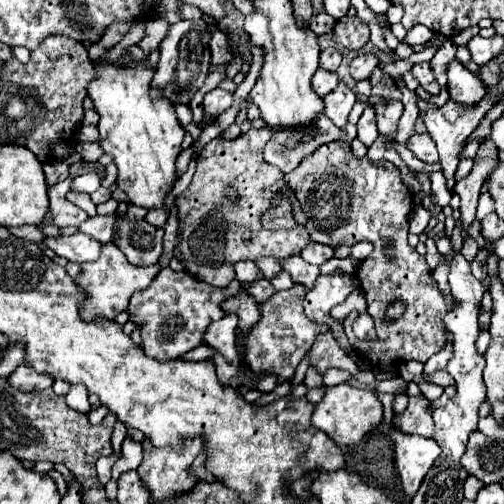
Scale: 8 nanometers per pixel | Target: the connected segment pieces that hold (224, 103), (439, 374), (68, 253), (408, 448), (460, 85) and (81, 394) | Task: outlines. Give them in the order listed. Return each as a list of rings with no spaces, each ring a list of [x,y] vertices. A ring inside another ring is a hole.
[[[212,90],[204,96],[204,124],[208,124],[208,118],[220,116],[226,108],[232,104],[232,94],[226,90]]]
[[[442,368],[442,370],[436,370],[434,374],[426,374],[426,378],[424,378],[426,382],[430,382],[430,384],[438,384],[438,386],[450,386],[450,384],[454,384],[454,378],[448,374],[448,370],[446,368]]]
[[[76,232],[72,236],[46,236],[44,238],[46,248],[54,250],[58,256],[70,260],[70,262],[92,262],[100,256],[100,248],[102,244],[98,240],[94,240],[88,234]]]
[[[390,424],[390,432],[392,432],[392,440],[394,440],[394,452],[396,452],[396,468],[398,468],[398,476],[402,482],[402,490],[406,496],[414,496],[416,490],[420,488],[426,472],[430,470],[430,466],[434,464],[434,460],[440,456],[440,448],[436,446],[436,442],[432,442],[432,438],[420,438],[420,436],[410,436],[410,434],[400,434],[398,430],[392,428]]]
[[[454,60],[448,66],[448,90],[450,98],[466,108],[476,106],[486,96],[486,90],[482,82],[476,78],[476,74],[466,70],[458,60]]]
[[[74,384],[70,386],[70,392],[66,394],[66,404],[74,410],[80,410],[84,414],[88,414],[91,410],[90,402],[88,402],[88,390],[84,384]]]

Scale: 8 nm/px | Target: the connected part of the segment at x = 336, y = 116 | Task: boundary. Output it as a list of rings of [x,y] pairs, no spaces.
[[[340,82],[338,88],[328,96],[324,96],[322,100],[324,100],[324,114],[332,118],[336,126],[344,126],[348,122],[348,114],[356,102],[356,96],[344,82]]]

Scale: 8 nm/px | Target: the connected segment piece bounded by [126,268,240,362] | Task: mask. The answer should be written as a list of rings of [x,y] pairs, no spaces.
[[[164,268],[146,290],[136,292],[130,298],[126,312],[130,314],[130,320],[140,328],[144,354],[154,360],[168,362],[190,352],[202,342],[208,324],[224,316],[224,310],[220,310],[220,302],[236,290],[240,290],[238,280],[232,280],[228,288],[220,290],[214,286],[206,286],[204,282],[196,282],[186,272],[174,272],[172,268]]]

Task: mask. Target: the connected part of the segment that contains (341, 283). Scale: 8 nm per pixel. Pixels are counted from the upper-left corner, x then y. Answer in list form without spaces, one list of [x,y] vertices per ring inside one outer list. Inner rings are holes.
[[[334,272],[330,276],[318,276],[312,290],[306,294],[304,300],[304,310],[306,316],[312,322],[318,324],[327,324],[338,342],[339,346],[347,353],[350,354],[352,346],[344,332],[343,325],[338,323],[330,316],[330,310],[344,302],[346,296],[358,288],[358,282],[354,276],[342,274],[342,272]]]

